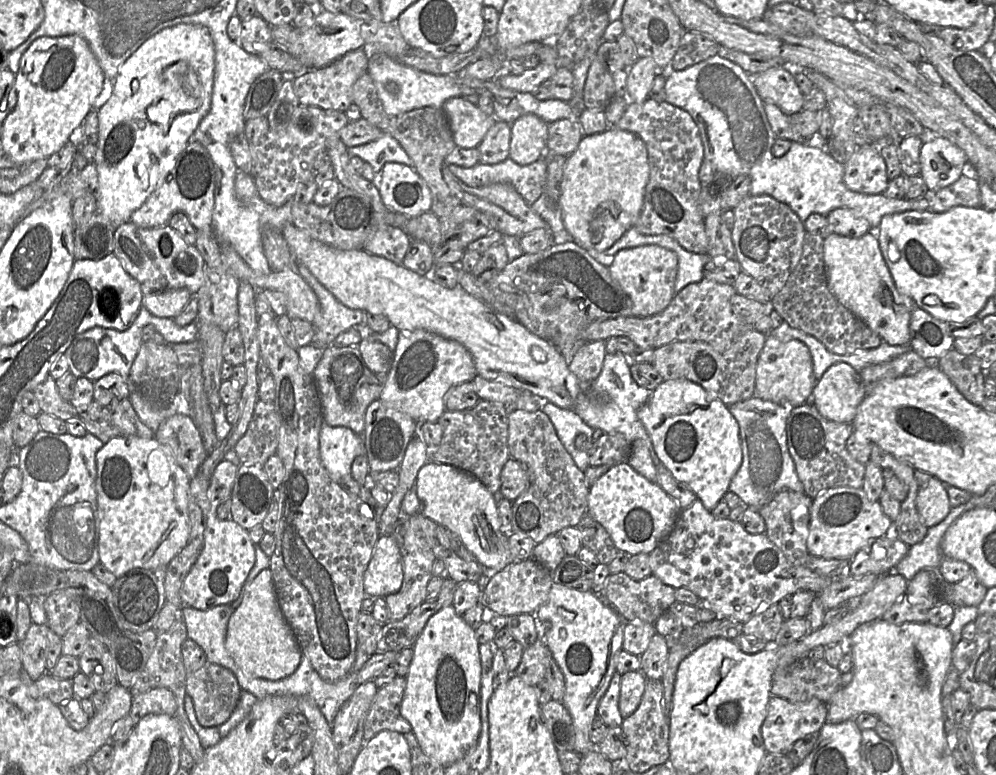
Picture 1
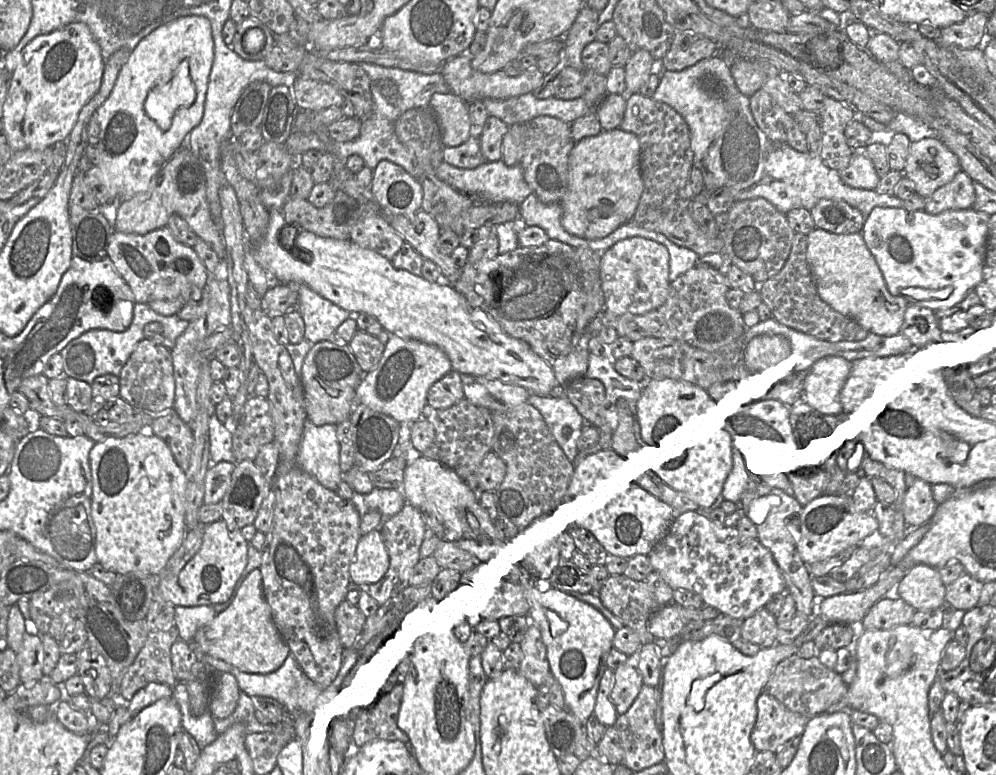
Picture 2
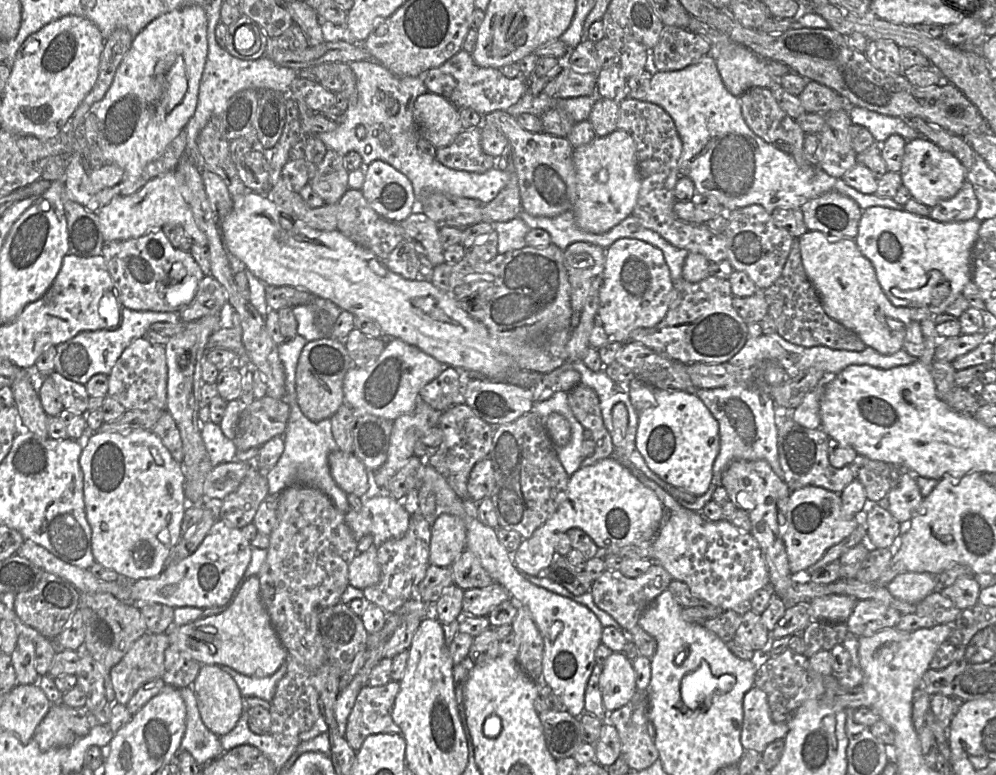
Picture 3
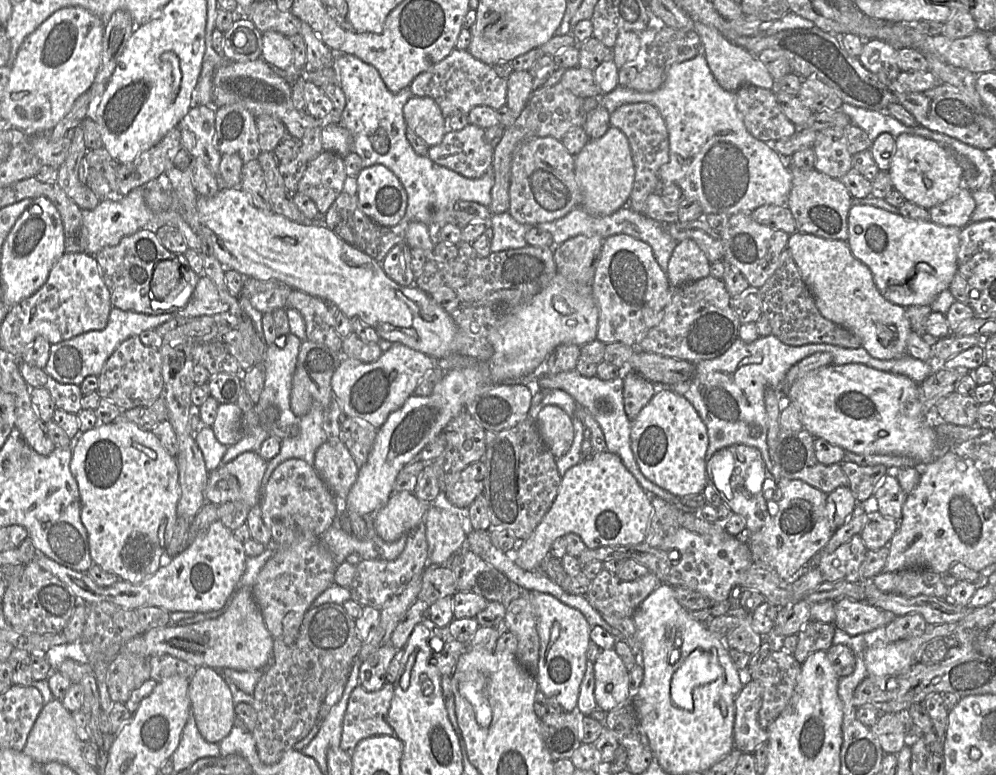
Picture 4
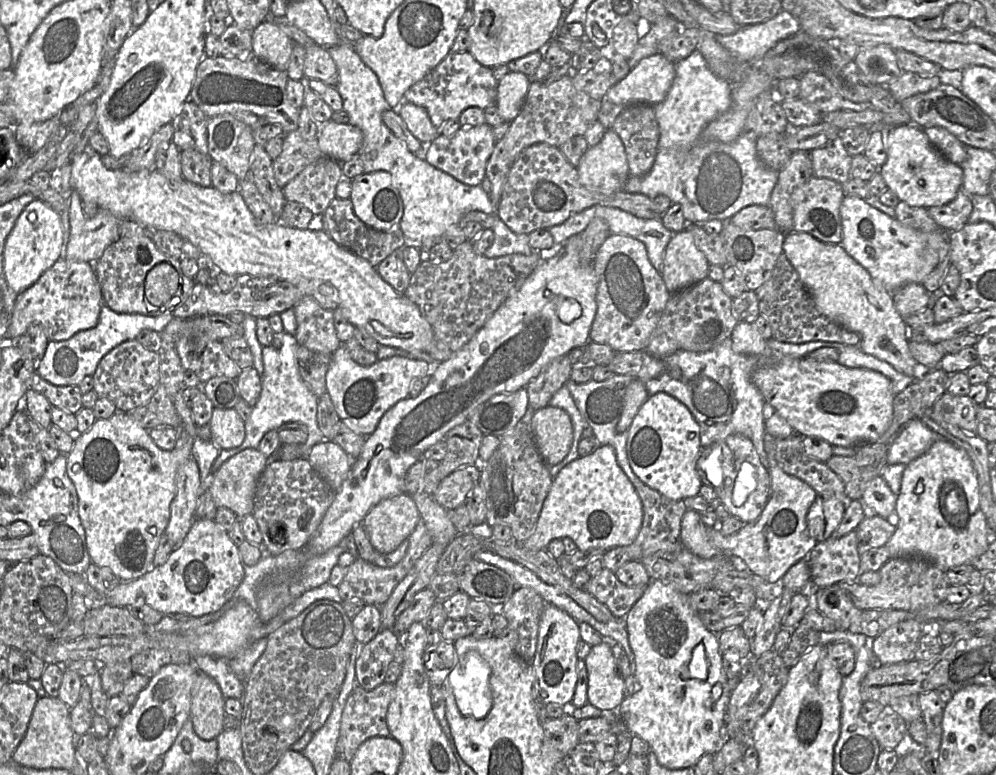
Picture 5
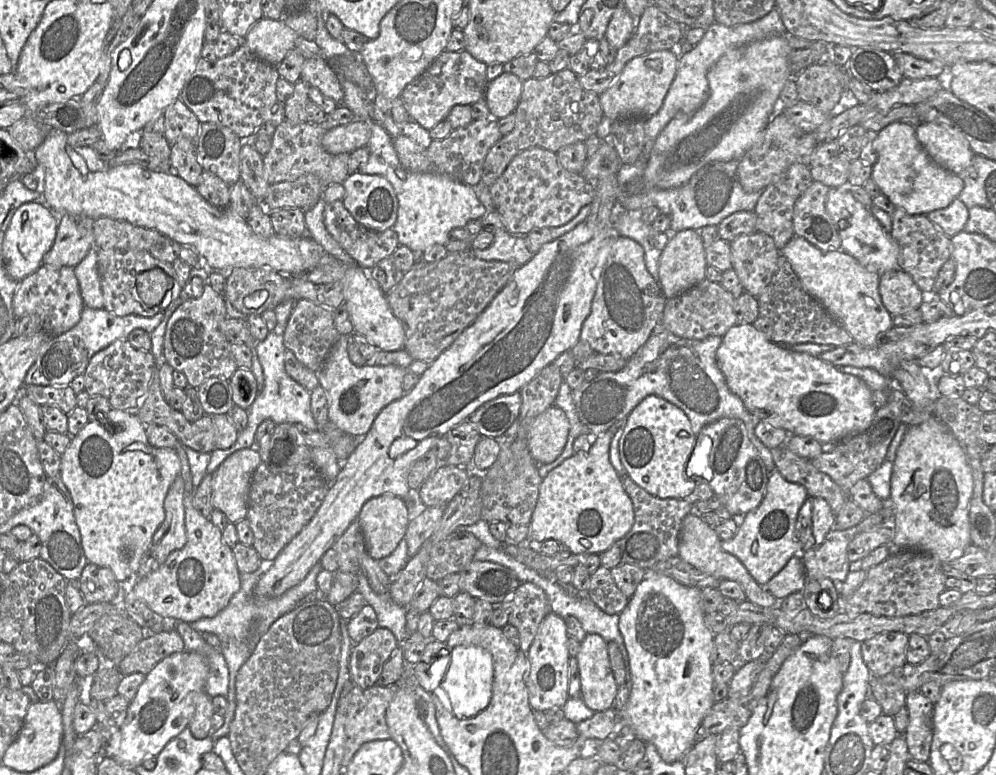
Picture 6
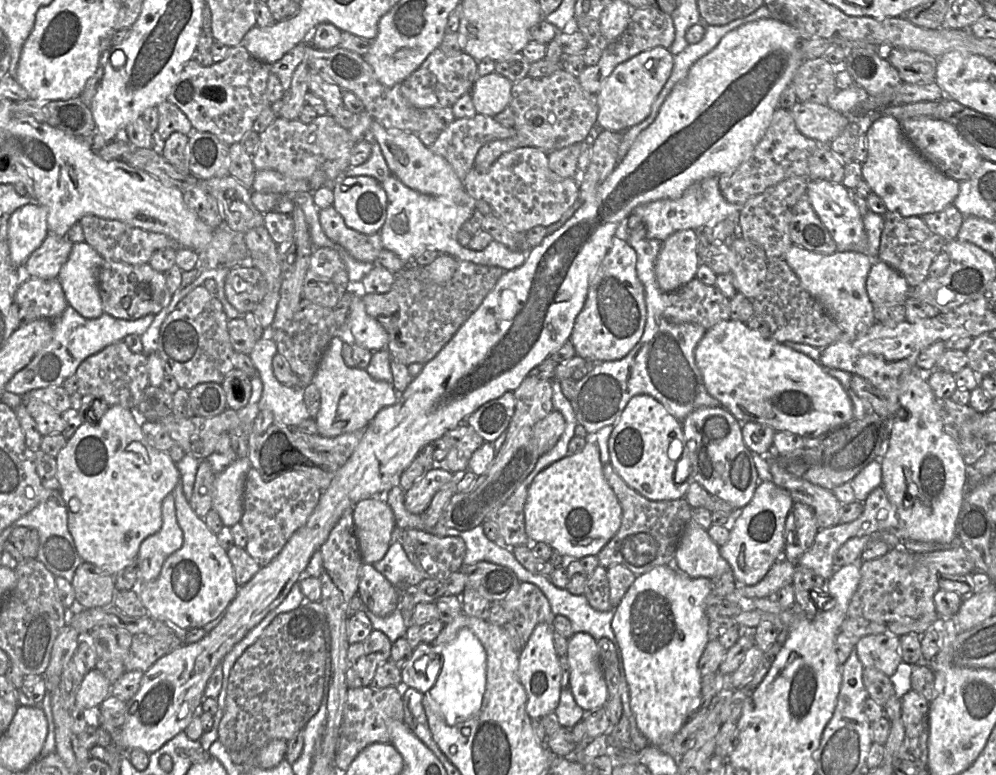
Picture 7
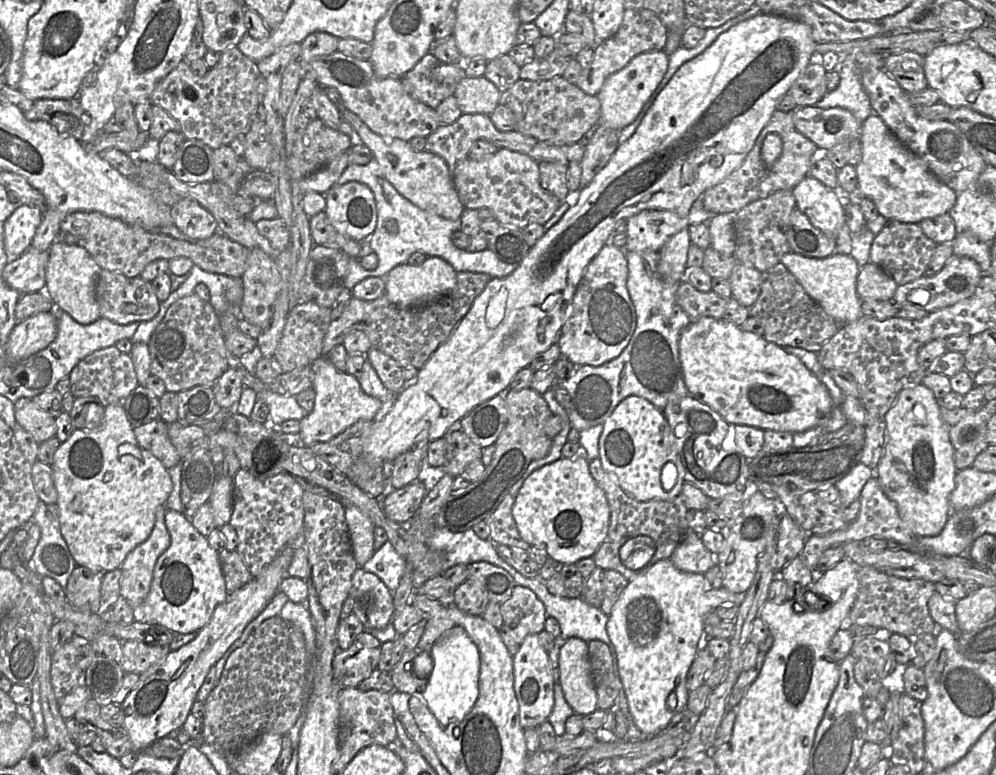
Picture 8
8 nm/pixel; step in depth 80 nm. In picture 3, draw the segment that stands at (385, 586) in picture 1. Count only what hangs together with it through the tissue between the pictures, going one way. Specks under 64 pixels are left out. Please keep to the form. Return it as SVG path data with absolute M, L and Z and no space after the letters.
M373 544L364 552L357 554L348 567L349 585L364 590L379 582L381 568L377 560L378 547Z

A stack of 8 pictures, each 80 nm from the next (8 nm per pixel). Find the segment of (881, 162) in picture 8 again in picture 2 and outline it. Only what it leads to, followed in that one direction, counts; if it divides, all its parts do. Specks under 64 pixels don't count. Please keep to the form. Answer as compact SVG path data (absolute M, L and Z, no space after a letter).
M937 137L912 143L904 177L915 184L924 198L953 180L962 171L958 157Z

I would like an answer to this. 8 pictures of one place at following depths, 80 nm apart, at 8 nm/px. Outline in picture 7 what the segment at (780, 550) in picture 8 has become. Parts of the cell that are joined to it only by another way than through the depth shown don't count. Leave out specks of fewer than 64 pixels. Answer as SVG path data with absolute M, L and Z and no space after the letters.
M794 503L785 522L785 559L798 563L798 558L811 547L819 530L812 509L803 503Z

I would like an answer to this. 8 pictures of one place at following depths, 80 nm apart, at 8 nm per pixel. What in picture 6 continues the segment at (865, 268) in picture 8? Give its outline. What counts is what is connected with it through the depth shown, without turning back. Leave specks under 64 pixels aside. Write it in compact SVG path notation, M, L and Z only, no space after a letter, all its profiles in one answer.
M901 269L880 275L879 293L891 315L917 310L923 302L922 290L911 275Z

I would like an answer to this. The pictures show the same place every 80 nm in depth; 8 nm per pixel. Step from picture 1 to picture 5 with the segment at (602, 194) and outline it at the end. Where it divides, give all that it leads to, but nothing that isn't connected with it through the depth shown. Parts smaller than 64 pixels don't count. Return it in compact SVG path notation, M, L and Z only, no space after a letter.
M613 129L605 130L600 142L588 147L576 168L580 182L603 195L622 191L630 177L625 147Z

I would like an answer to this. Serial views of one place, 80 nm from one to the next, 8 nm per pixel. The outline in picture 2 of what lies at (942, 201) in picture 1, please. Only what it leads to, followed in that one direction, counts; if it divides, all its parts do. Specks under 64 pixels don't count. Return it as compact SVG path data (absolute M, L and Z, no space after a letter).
M960 171L951 182L926 199L925 212L932 215L947 210L972 209L976 200L974 183L967 173Z

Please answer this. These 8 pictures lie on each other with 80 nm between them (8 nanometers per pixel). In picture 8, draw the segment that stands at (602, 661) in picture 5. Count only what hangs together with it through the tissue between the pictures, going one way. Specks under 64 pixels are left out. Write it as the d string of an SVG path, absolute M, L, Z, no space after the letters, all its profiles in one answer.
M569 638L559 651L560 685L567 703L582 716L594 712L597 693L590 675L588 644Z

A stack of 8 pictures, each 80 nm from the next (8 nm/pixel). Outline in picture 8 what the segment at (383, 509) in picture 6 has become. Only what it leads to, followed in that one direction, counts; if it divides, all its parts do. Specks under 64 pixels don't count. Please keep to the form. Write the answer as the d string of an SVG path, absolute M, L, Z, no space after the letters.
M346 506L345 518L354 557L359 567L369 561L374 552L374 528L371 519L356 506Z

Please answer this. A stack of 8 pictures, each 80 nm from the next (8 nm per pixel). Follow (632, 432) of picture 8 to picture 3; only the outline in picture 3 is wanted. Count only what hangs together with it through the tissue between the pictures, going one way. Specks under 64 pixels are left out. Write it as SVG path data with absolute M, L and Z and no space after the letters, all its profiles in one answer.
M655 389L654 404L639 412L635 445L648 468L670 485L697 496L704 494L713 478L713 465L720 450L719 424L694 393Z

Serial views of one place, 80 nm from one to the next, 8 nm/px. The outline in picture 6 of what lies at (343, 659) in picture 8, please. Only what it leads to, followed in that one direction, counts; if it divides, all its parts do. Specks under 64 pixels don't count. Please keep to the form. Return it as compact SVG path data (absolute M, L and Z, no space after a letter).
M380 627L360 643L354 644L349 659L351 683L360 689L375 686L384 664L398 646L394 634Z

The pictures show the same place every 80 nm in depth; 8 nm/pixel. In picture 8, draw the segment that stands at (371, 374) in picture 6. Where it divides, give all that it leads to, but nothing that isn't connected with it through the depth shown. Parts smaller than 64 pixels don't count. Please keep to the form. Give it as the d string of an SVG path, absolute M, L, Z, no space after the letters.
M319 357L310 366L315 373L313 388L316 392L313 410L300 420L300 432L296 441L305 447L317 442L325 442L360 420L374 420L391 407L391 400L383 403L380 399L367 395L361 388L358 378L339 371L327 358Z

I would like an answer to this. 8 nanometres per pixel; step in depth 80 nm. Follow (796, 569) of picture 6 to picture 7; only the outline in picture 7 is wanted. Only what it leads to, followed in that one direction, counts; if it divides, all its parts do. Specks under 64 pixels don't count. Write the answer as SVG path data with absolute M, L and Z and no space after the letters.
M786 559L776 561L759 583L751 586L737 583L735 590L724 599L737 603L748 598L773 597L782 587L792 585L797 564Z

